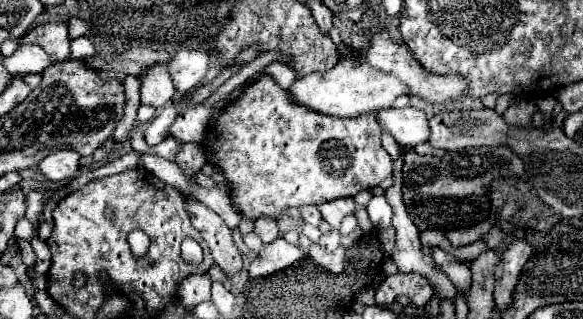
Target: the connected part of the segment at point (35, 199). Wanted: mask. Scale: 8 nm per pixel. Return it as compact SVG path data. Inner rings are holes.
M29 194L27 196L27 210L25 210L25 218L29 222L33 222L37 226L37 218L39 218L39 212L41 212L43 204L41 204L41 196L39 194Z

